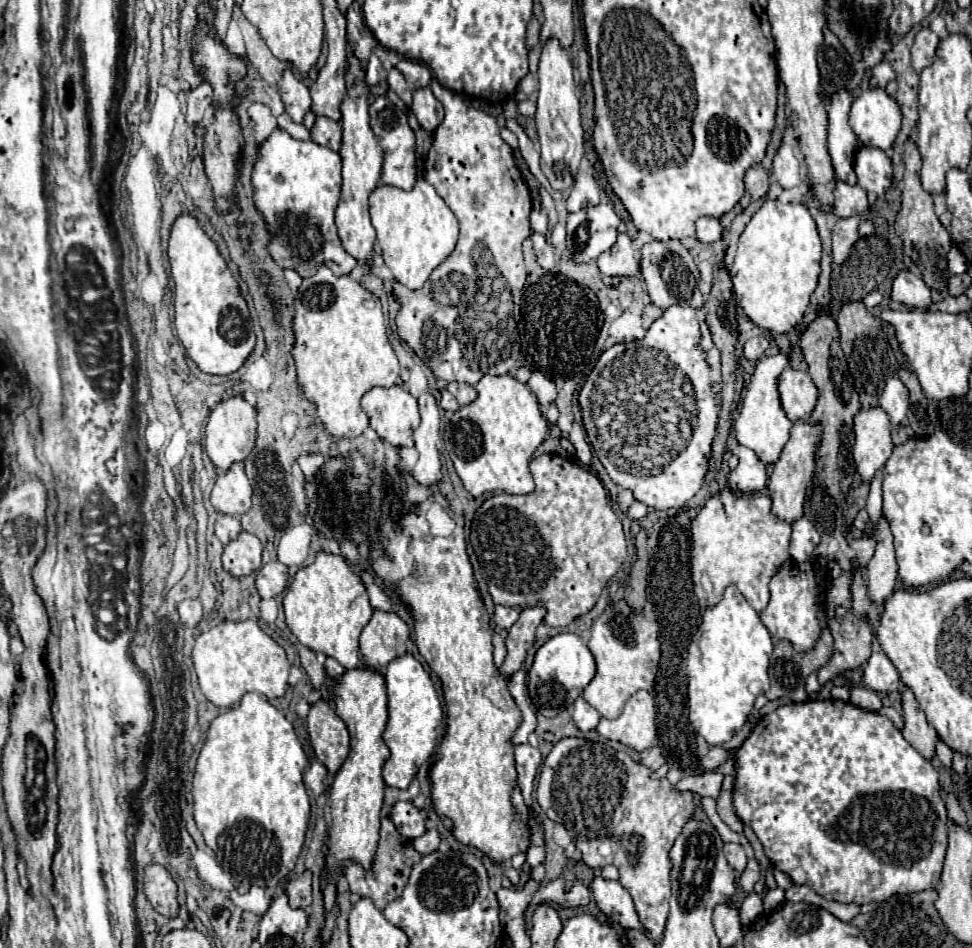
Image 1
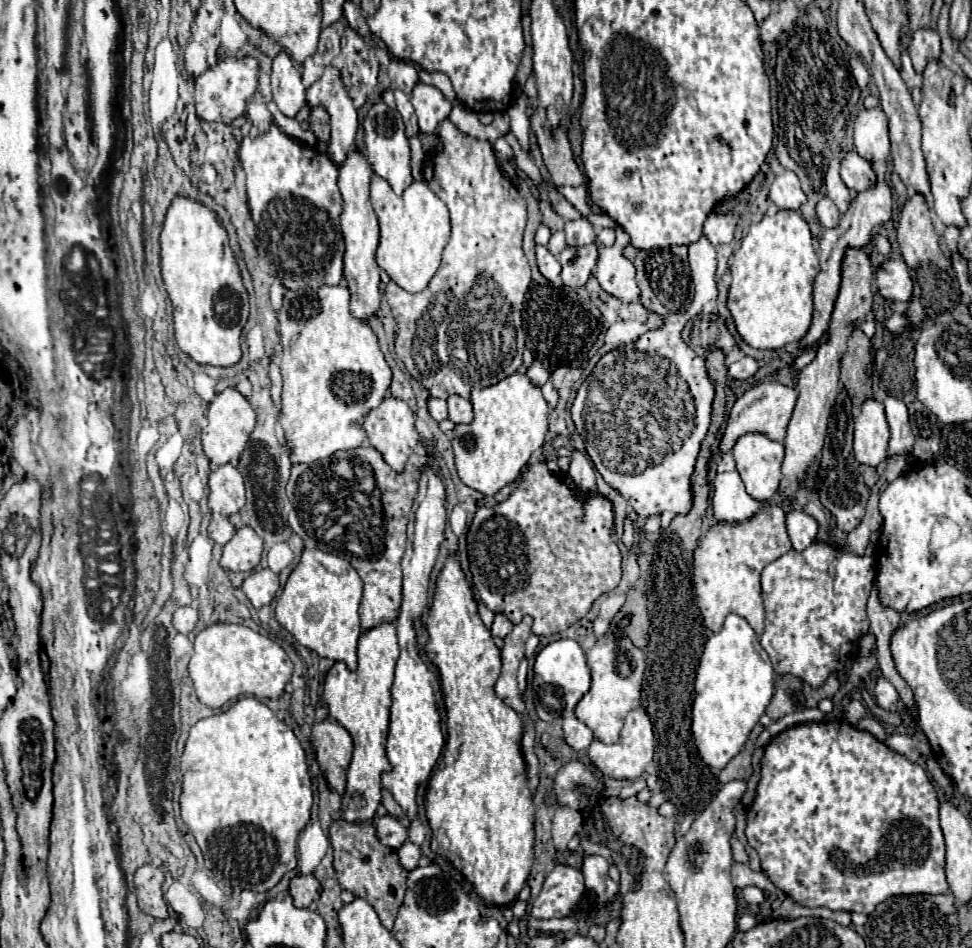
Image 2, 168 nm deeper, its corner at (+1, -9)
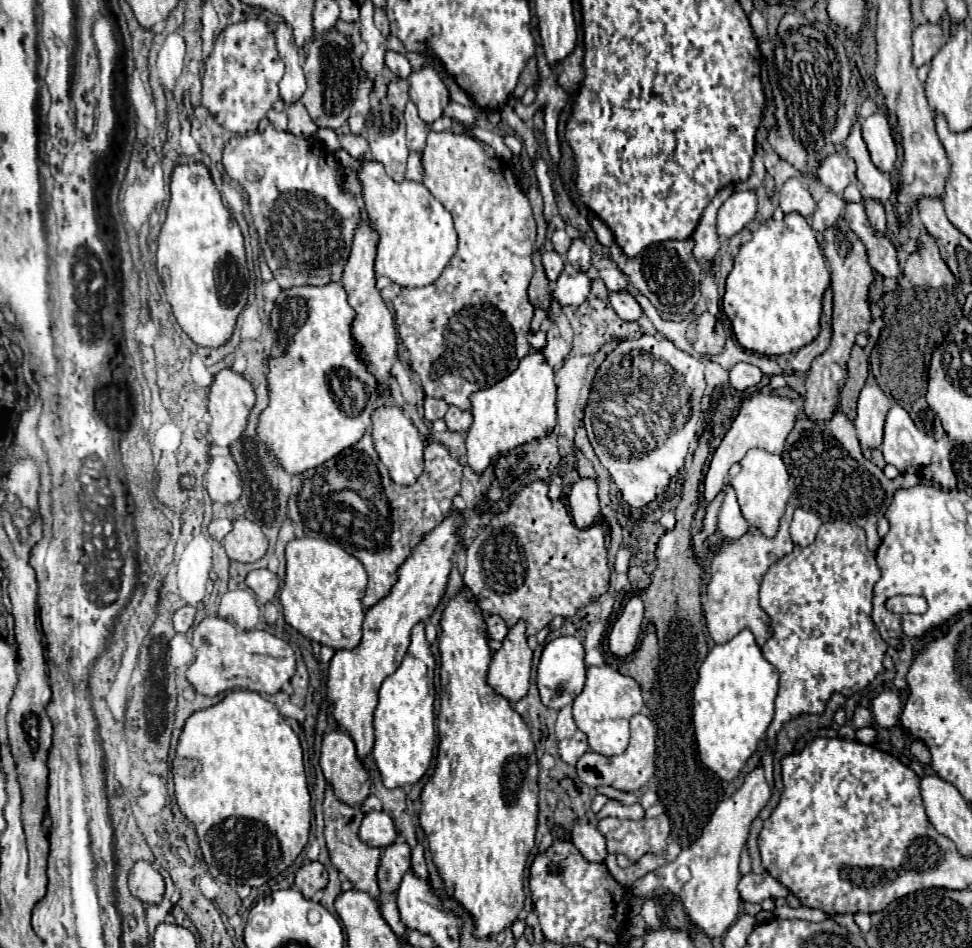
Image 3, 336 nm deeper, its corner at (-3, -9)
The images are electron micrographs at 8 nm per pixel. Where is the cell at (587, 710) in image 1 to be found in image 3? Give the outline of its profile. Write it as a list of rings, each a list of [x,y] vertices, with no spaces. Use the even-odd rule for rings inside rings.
[[[578,729],[570,739],[562,739],[560,741],[560,757],[562,761],[570,763],[570,765],[576,765],[576,761],[588,751],[588,739],[586,735]]]

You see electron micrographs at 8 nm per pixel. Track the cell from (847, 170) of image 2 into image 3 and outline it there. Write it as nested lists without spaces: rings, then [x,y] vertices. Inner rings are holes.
[[[832,153],[826,157],[818,169],[820,183],[830,187],[836,193],[842,193],[850,183],[856,183],[856,163],[848,155]]]

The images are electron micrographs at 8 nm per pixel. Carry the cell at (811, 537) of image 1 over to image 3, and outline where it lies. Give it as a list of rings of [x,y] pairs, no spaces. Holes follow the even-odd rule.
[[[798,507],[794,511],[794,517],[792,517],[792,525],[790,525],[790,535],[792,535],[792,541],[800,547],[806,547],[814,541],[816,537],[816,531],[818,527],[822,525],[822,519],[814,513],[814,511],[806,511],[802,507]]]

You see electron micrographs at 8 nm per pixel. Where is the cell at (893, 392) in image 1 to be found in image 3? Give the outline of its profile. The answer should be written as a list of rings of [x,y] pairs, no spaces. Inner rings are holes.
[[[896,403],[890,407],[886,417],[886,427],[884,427],[884,443],[882,443],[882,453],[886,463],[894,465],[902,473],[916,473],[920,477],[932,479],[942,487],[950,489],[956,485],[956,477],[950,465],[950,449],[952,449],[952,443],[946,437],[940,441],[934,441],[930,435],[918,431],[918,427],[914,425],[906,409],[902,409]]]

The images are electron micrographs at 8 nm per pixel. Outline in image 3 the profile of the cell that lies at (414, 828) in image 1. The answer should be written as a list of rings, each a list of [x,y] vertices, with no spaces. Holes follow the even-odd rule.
[[[372,811],[372,813],[366,813],[366,817],[362,821],[360,839],[366,845],[384,849],[398,839],[398,831],[394,827],[392,817],[386,811]]]

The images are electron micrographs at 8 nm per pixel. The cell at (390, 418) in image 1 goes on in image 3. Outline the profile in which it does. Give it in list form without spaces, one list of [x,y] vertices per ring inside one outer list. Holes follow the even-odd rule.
[[[376,407],[372,413],[372,423],[374,423],[374,429],[372,429],[374,447],[378,451],[380,461],[390,471],[392,481],[398,485],[412,485],[424,469],[422,453],[426,445],[418,429],[414,427],[410,417],[406,417],[406,413],[400,407]]]

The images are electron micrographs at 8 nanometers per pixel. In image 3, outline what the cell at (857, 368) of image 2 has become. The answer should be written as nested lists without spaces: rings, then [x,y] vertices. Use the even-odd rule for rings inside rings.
[[[854,345],[850,361],[848,361],[848,381],[842,391],[842,399],[840,399],[842,413],[850,421],[856,419],[856,399],[858,399],[858,393],[864,387],[866,379],[868,379],[868,355],[864,353],[864,349],[860,345]]]

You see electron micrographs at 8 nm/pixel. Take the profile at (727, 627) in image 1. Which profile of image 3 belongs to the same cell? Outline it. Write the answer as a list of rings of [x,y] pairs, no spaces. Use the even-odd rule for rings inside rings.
[[[742,629],[730,641],[710,649],[698,669],[692,721],[700,761],[720,779],[732,781],[744,767],[746,759],[758,749],[762,735],[774,719],[776,691],[778,671],[764,659],[750,629]]]

